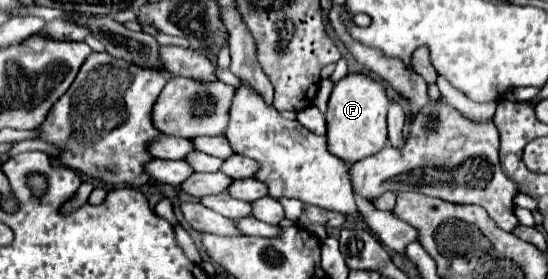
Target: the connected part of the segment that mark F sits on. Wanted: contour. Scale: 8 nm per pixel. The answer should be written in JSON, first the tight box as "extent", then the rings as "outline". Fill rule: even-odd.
{"extent":[327,74,389,162],"outline":[[[347,74],[341,78],[329,98],[327,108],[327,144],[331,154],[345,162],[357,162],[379,152],[387,144],[387,108],[389,98],[383,84],[367,74]]]}

